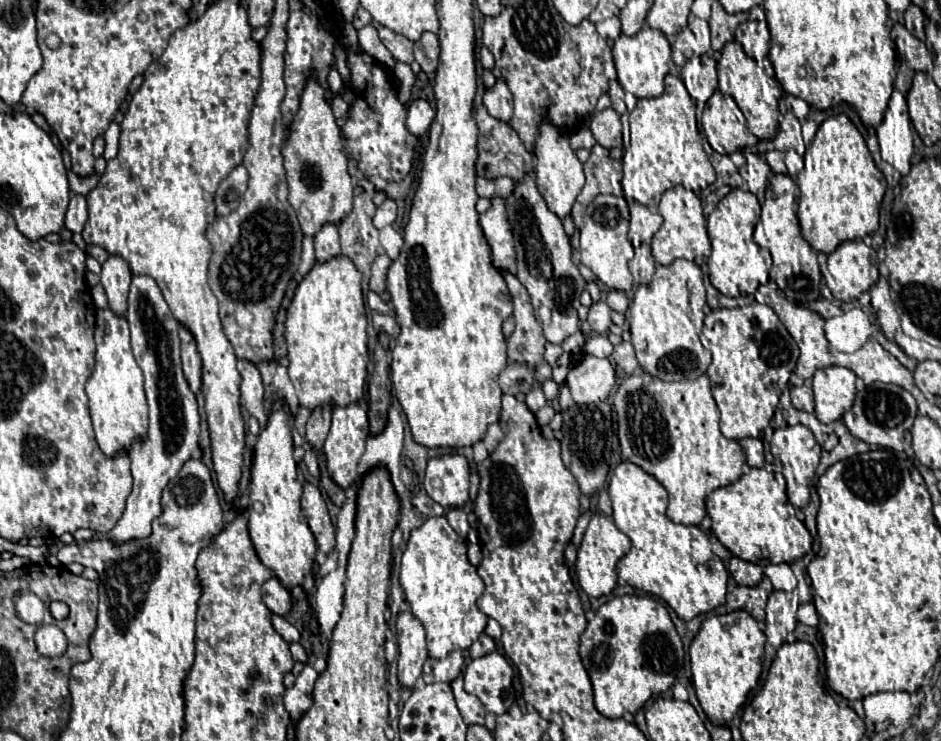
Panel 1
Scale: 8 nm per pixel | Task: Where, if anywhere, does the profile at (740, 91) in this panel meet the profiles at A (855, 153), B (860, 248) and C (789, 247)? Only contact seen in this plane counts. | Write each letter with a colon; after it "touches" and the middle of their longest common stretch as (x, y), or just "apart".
A: apart
B: apart
C: apart

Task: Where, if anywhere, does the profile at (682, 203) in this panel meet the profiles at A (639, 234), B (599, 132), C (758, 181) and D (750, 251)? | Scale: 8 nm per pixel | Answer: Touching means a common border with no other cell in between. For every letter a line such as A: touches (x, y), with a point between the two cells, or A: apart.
A: touches (659, 228)
B: apart
C: apart
D: touches (708, 238)

